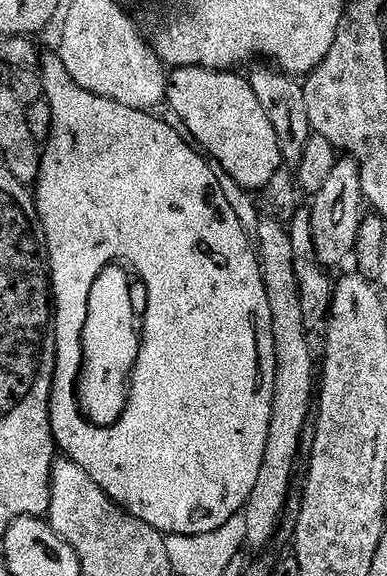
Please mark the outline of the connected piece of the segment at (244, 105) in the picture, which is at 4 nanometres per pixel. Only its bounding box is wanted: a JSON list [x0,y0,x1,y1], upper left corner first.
[166,68,283,193]

